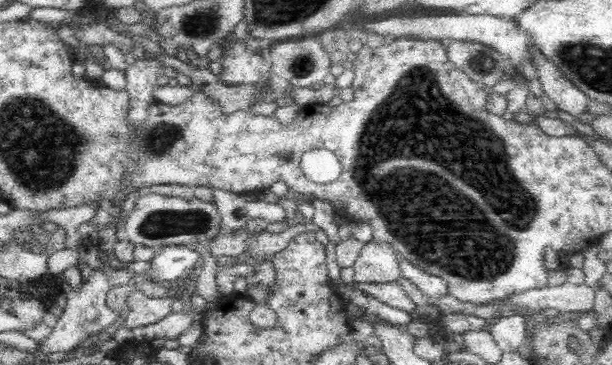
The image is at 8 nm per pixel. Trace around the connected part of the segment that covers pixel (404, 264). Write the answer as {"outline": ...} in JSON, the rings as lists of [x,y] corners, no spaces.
{"outline":[[[399,257],[399,267],[401,270],[401,277],[409,279],[417,285],[421,290],[421,293],[426,297],[426,303],[433,304],[439,298],[448,294],[447,283],[441,277],[436,275],[429,275],[426,271],[423,271],[420,267],[413,265],[407,259]]]}

